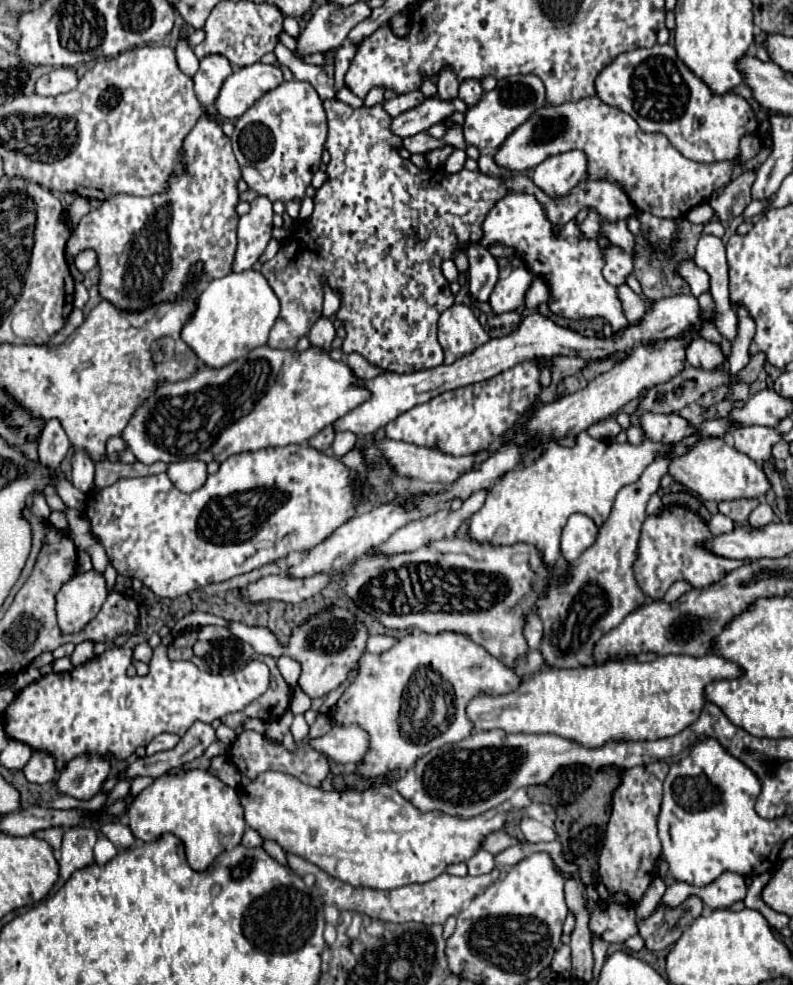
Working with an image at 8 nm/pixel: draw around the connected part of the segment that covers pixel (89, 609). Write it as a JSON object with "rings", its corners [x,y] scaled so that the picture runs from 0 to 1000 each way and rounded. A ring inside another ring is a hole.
{"rings":[[[120,578],[90,586],[69,604],[72,630],[79,643],[102,641],[127,618],[135,606],[135,592]]]}

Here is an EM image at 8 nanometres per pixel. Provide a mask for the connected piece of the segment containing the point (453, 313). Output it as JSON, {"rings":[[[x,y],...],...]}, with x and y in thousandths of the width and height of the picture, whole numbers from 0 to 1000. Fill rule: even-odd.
{"rings":[[[574,308],[559,316],[554,324],[554,348],[561,358],[561,369],[571,369],[584,360],[596,358],[614,346],[614,336],[589,310]]]}

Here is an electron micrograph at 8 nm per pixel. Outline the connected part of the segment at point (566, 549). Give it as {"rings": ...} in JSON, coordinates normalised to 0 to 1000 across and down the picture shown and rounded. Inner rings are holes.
{"rings":[[[720,523],[707,543],[707,565],[712,565],[715,572],[725,570],[740,555],[750,551],[753,539],[755,535],[740,523]]]}

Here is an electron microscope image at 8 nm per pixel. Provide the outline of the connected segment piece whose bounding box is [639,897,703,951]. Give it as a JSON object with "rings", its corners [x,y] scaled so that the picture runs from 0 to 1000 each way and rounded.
{"rings":[[[866,911],[854,921],[841,921],[831,917],[826,927],[806,937],[806,947],[813,953],[816,963],[834,965],[849,959],[884,927],[887,915],[881,915],[881,911]]]}

